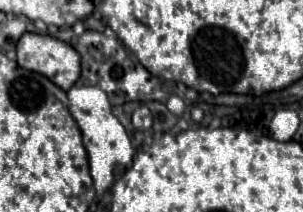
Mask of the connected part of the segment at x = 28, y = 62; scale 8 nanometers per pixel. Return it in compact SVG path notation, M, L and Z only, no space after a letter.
M24 33L16 47L18 65L46 75L60 89L68 91L80 77L78 51L50 35Z

